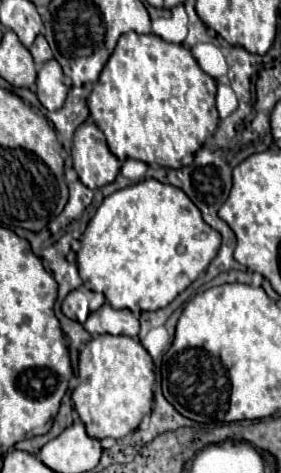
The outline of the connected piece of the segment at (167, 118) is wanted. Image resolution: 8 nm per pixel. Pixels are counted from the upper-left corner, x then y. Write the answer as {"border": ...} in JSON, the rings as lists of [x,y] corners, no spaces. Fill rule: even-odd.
{"border":[[[127,32],[119,38],[115,52],[107,60],[97,84],[87,98],[87,106],[95,124],[103,130],[111,152],[123,162],[125,158],[135,158],[151,166],[183,168],[195,158],[195,152],[203,146],[207,136],[211,136],[219,124],[219,114],[215,108],[215,80],[205,74],[191,50],[183,44],[171,44],[155,34]]]}

